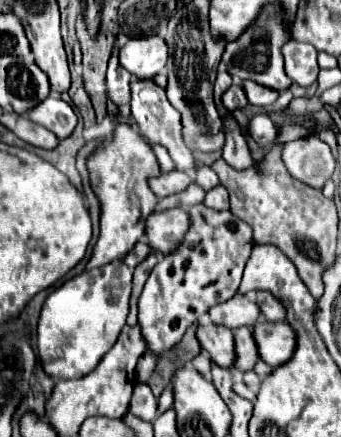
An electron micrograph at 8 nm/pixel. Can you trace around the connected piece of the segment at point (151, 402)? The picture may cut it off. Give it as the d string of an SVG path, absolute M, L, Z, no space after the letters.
M137 383L131 399L129 411L143 421L153 421L157 417L157 399L145 383Z

